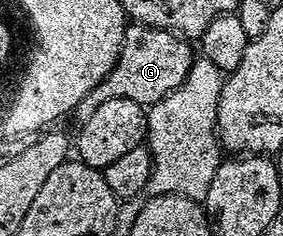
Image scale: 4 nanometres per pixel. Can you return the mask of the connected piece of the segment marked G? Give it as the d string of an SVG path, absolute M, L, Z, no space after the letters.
M129 23L125 26L123 43L119 47L119 59L115 59L115 67L98 83L91 87L83 99L79 99L75 110L78 122L91 119L95 107L107 103L107 99L131 99L131 103L139 103L142 107L154 105L159 99L163 99L179 83L187 77L187 71L191 71L195 60L193 49L186 38L169 29L156 29L150 25L138 25Z

